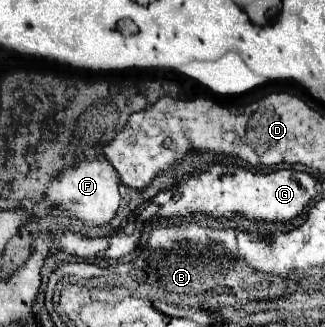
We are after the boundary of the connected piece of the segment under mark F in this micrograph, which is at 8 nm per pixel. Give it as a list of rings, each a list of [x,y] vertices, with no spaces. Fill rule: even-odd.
[[[94,159],[94,161],[80,161],[72,167],[64,167],[48,185],[48,197],[44,197],[38,203],[38,217],[50,207],[60,205],[68,209],[74,217],[82,219],[88,225],[108,225],[118,209],[120,193],[118,193],[118,173],[106,159]]]

